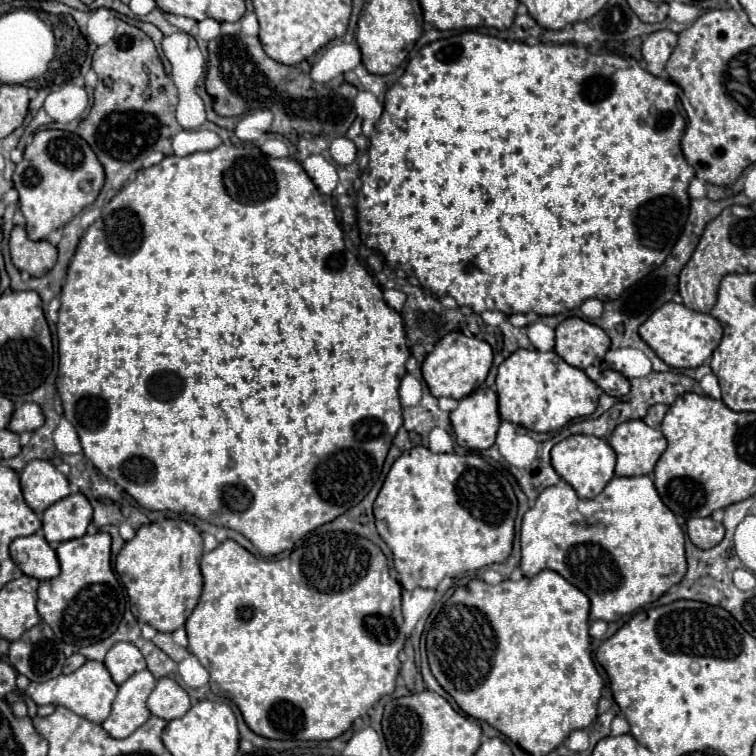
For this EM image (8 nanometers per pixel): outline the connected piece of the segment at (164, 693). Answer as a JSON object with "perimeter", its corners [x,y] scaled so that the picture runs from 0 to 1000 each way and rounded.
{"perimeter":[[[214,896],[196,922],[196,938],[201,946],[225,954],[251,938],[251,922],[230,898]]]}

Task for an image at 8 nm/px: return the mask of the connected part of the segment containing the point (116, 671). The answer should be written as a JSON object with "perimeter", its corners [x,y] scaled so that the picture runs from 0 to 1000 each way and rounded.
{"perimeter":[[[153,851],[140,864],[138,880],[146,888],[153,906],[164,903],[177,890],[193,885],[193,874],[190,874],[185,858],[180,853],[175,853],[175,851]]]}

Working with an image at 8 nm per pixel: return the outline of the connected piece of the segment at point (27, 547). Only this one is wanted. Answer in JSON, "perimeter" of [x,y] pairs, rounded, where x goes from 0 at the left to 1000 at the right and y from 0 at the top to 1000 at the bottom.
{"perimeter":[[[53,705],[19,713],[13,721],[13,734],[32,761],[48,766],[69,766],[79,758],[74,729]]]}

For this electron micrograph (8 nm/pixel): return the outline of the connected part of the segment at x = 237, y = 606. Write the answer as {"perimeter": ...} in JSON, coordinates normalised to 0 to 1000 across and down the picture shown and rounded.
{"perimeter":[[[418,702],[407,708],[407,716],[386,729],[378,739],[347,739],[328,731],[320,721],[302,713],[291,718],[283,729],[270,731],[265,739],[265,753],[270,761],[270,776],[265,795],[254,813],[246,821],[246,840],[249,840],[249,861],[262,869],[262,874],[278,890],[278,911],[286,919],[302,922],[310,927],[325,954],[325,959],[347,975],[354,978],[399,978],[399,980],[429,980],[442,978],[458,970],[468,951],[481,948],[487,938],[497,933],[497,927],[508,919],[521,914],[521,901],[529,885],[526,864],[534,858],[537,837],[534,837],[534,816],[532,816],[532,774],[516,763],[513,745],[503,724],[497,724],[484,710],[455,705],[455,702]]]}

